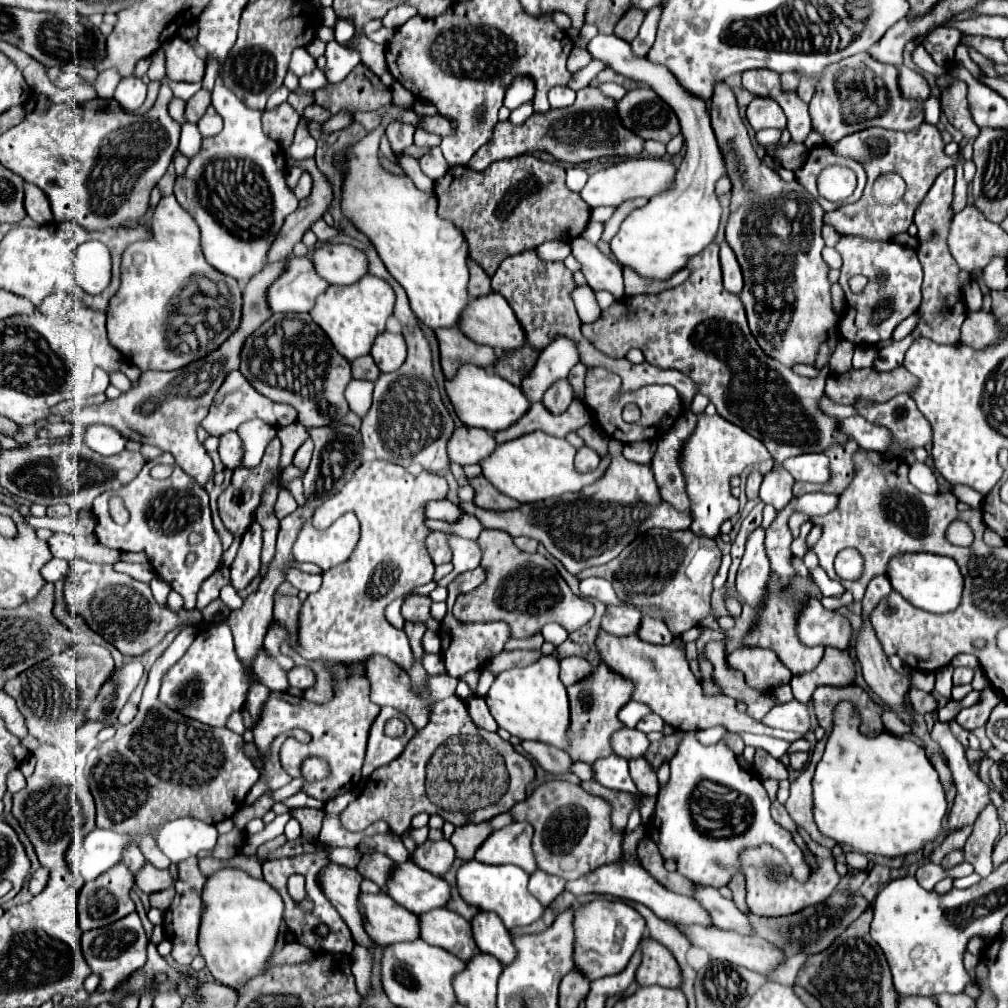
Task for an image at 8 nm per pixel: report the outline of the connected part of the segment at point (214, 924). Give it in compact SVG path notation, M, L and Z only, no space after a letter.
M230 866L222 868L222 870L214 872L212 876L208 876L206 882L208 882L206 890L202 892L202 924L200 924L200 932L198 932L198 950L206 962L206 968L214 976L214 980L218 980L230 988L238 988L246 980L268 970L266 962L270 960L274 942L278 938L284 902L278 896L278 892L274 892L274 888L270 888L270 884L266 884L266 880L252 878L248 872L244 872L240 868L230 868Z

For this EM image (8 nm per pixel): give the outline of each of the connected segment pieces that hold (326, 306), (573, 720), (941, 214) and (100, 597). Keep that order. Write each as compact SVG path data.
M366 274L358 284L352 286L330 286L322 296L318 296L314 308L310 310L312 320L330 336L330 342L346 360L354 360L358 356L370 354L374 338L384 332L384 324L394 310L394 290L388 282Z
M600 664L588 678L580 680L578 684L568 686L568 698L570 698L570 748L566 754L572 756L572 760L580 760L586 764L592 764L598 758L610 756L610 736L622 728L624 724L618 720L618 710L630 700L634 692L634 684L618 674L614 674L606 664Z
M946 168L936 178L930 192L926 194L920 208L916 210L914 224L918 228L918 240L920 240L920 246L918 246L916 252L918 252L918 260L924 266L922 304L916 312L918 324L904 340L894 342L894 344L880 350L880 356L874 362L874 368L878 372L888 372L888 370L902 366L902 360L904 360L908 346L920 336L926 336L926 338L930 338L938 344L958 344L960 342L960 330L962 322L966 318L966 304L964 304L964 296L962 296L962 288L960 288L960 280L958 280L960 268L958 268L956 260L952 258L948 244L946 244L946 236L950 232L950 222L952 222L952 216L954 216L954 212L952 212L952 200L954 200L952 188L954 188L954 168Z
M82 558L70 562L70 574L66 576L64 584L64 600L66 610L72 616L82 616L96 634L100 634L124 656L144 654L180 624L196 626L202 622L202 614L198 610L180 610L176 614L168 606L160 606L154 600L148 584L116 572L112 564L96 564Z

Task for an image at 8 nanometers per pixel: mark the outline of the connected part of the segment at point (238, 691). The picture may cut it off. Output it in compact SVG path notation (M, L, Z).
M220 624L216 628L204 628L188 652L168 668L162 678L160 700L184 716L200 720L208 726L224 726L232 712L242 710L246 692L250 690L250 680L246 668L238 660L234 650L232 632L228 626Z

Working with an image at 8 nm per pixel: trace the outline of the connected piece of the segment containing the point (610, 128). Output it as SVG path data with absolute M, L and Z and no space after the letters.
M586 86L576 92L576 102L566 108L550 110L550 112L534 112L524 124L512 124L510 120L498 122L494 128L494 138L490 144L482 146L468 166L472 170L486 170L488 164L502 160L502 158L514 158L528 152L544 152L554 156L560 162L568 164L580 164L584 160L594 160L600 156L638 156L642 152L644 140L636 136L634 132L628 132L628 128L622 126L618 120L616 100L610 96L604 96L598 88Z

